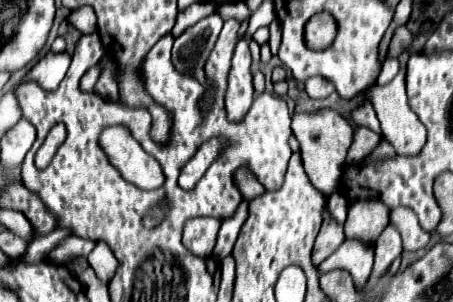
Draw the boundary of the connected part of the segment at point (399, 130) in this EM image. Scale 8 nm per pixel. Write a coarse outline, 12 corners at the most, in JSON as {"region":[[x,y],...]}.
{"region":[[404,68],[368,94],[384,140],[418,154],[426,128],[408,106]]}

